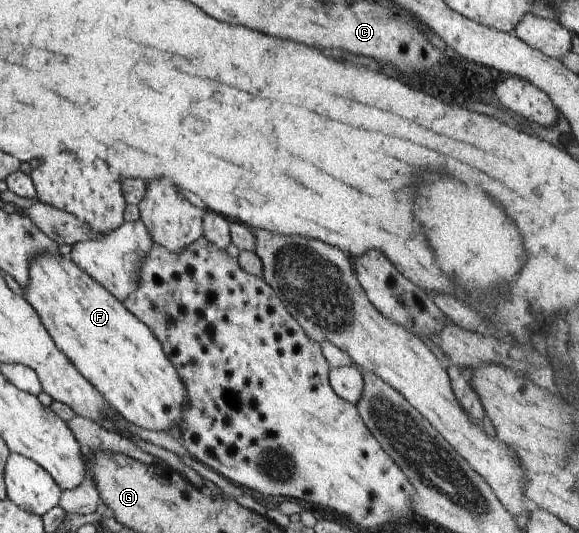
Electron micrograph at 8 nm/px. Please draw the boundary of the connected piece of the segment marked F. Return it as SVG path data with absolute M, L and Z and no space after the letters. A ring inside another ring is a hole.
M41 253L34 256L29 263L29 278L24 290L24 299L33 306L39 315L43 326L47 329L53 342L59 350L62 350L66 357L73 363L73 366L105 397L105 400L112 406L113 410L121 415L128 423L150 431L166 431L177 421L181 420L182 410L188 405L186 400L185 385L181 382L176 368L171 364L167 355L163 352L161 343L154 337L151 329L141 322L132 312L123 306L106 288L103 288L96 280L93 280L86 272L83 272L73 259L65 258L60 253Z

